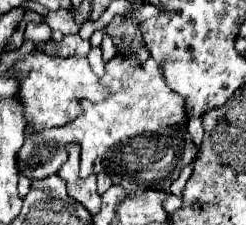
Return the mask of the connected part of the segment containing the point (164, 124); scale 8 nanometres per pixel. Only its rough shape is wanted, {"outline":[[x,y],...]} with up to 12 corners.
{"outline":[[117,55],[101,103],[25,139],[29,179],[81,145],[81,177],[167,191],[199,151],[159,61]]}

